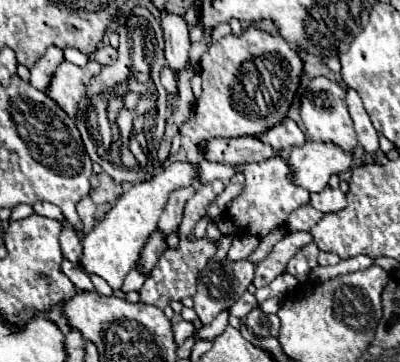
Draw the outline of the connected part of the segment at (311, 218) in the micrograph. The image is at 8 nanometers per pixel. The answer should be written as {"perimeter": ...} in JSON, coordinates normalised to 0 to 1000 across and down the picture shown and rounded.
{"perimeter":[[[763,566],[745,575],[723,597],[723,641],[768,641],[778,635],[808,599],[803,586],[793,586],[780,569]]]}

